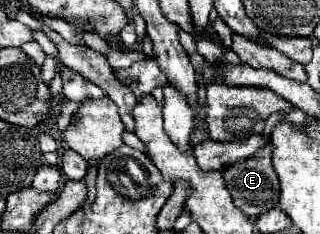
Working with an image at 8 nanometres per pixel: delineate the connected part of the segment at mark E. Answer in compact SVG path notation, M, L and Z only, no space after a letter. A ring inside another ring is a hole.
M265 148L265 154L249 156L237 160L223 170L225 184L233 196L235 206L249 218L277 206L279 200L279 180L271 166L271 150Z

